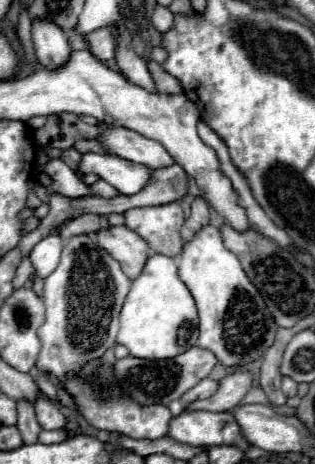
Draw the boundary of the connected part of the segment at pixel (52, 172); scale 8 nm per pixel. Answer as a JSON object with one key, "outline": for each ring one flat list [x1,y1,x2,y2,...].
{"outline":[[51,160,45,166,39,166,41,172,47,172,51,176,51,186,48,187,50,194,58,193,71,198,81,198,93,194,89,186,85,186,79,176,63,162,63,160]]}

